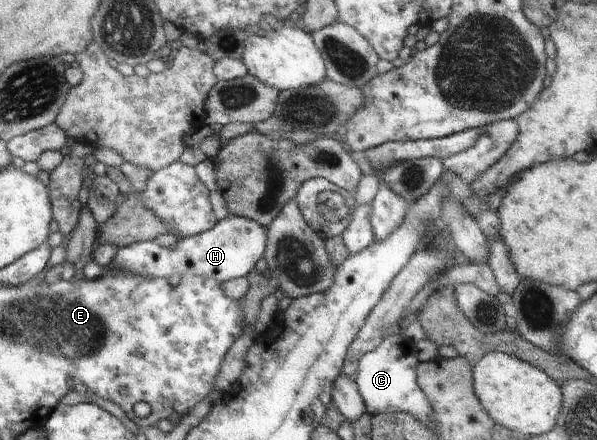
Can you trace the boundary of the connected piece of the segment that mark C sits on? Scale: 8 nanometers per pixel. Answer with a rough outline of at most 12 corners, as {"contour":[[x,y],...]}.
{"contour":[[392,328],[359,362],[366,412],[423,417],[416,343]]}

